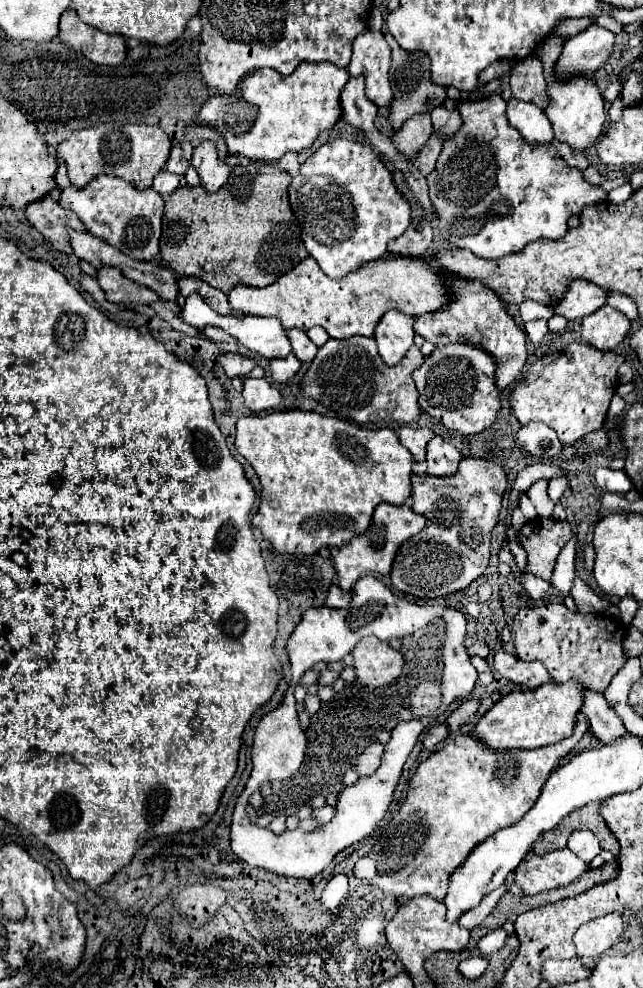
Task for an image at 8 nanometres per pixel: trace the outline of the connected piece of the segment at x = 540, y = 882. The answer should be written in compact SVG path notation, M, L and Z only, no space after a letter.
M557 849L543 857L527 855L515 871L515 883L525 895L557 889L581 877L589 865L569 849Z

